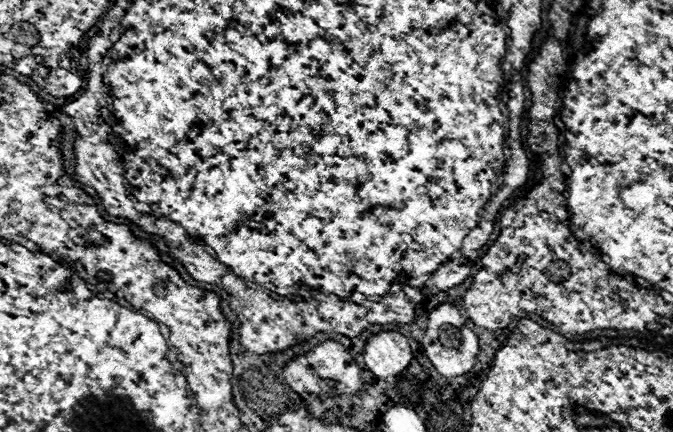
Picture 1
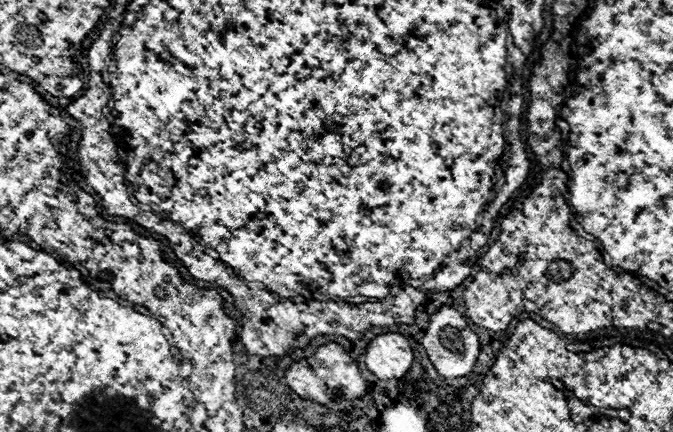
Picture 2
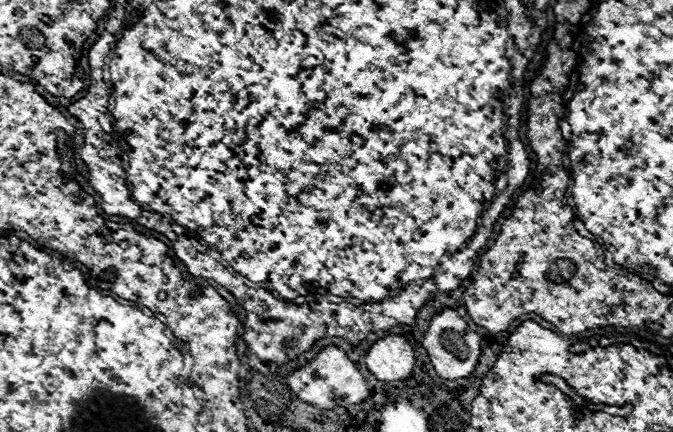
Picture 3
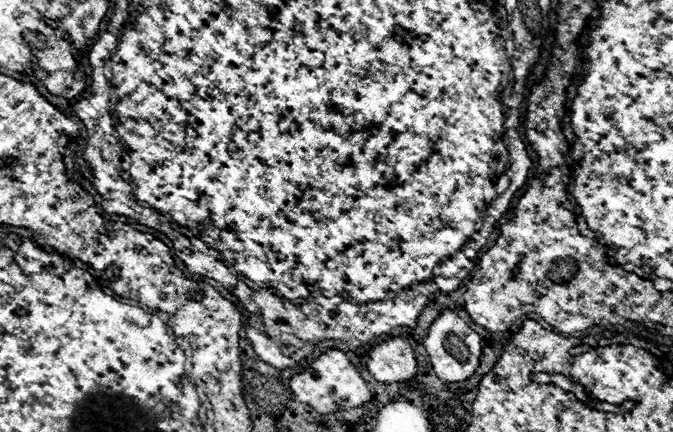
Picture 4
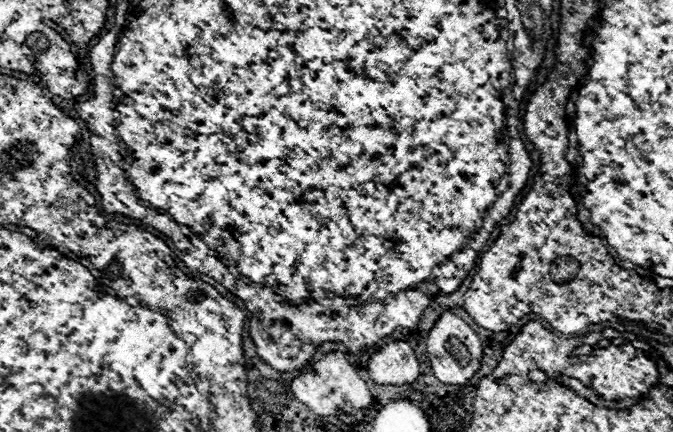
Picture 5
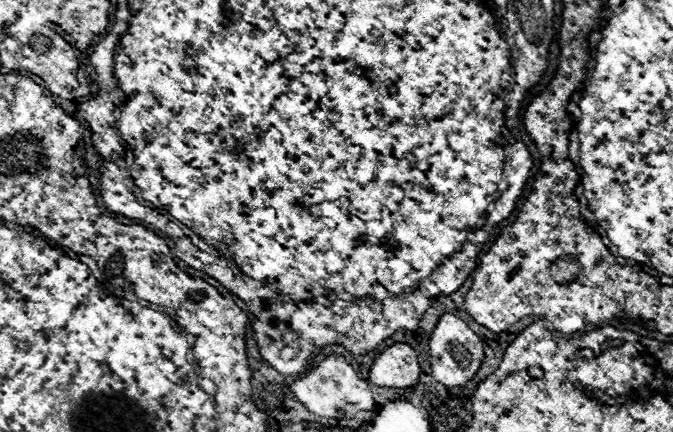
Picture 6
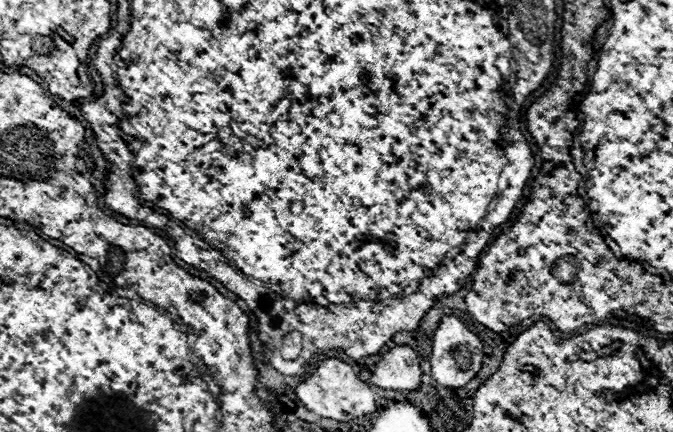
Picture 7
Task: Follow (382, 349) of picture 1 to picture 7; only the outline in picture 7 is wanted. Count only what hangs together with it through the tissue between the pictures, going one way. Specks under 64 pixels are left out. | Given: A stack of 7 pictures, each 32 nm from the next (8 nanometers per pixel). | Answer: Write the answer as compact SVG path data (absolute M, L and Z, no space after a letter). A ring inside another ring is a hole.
M394 346L380 356L372 372L372 384L386 390L416 390L420 386L418 356L410 346Z

